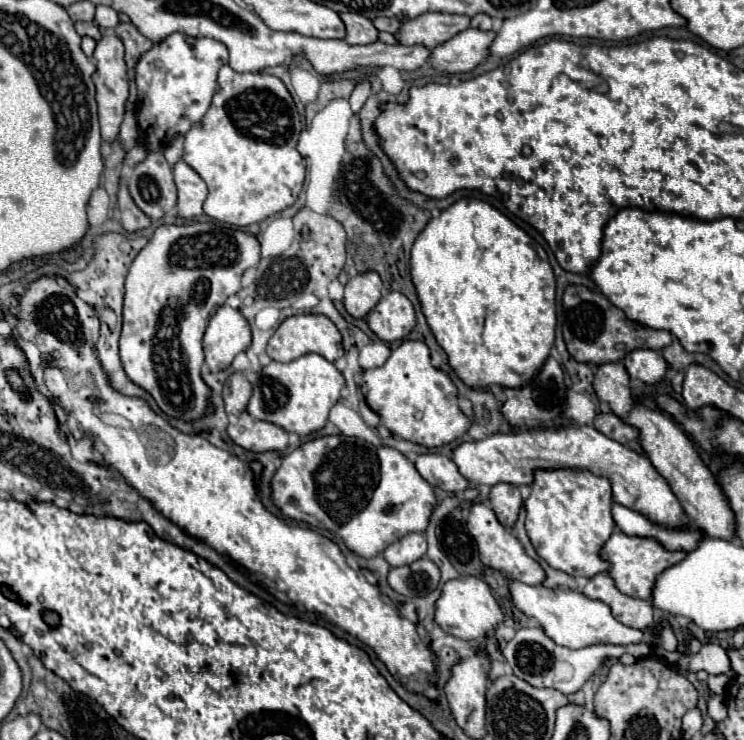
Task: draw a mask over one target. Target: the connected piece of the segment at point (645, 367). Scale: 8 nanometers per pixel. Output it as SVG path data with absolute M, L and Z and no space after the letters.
M633 349L631 353L625 355L623 365L629 377L641 379L649 385L655 385L657 381L661 381L667 371L667 361L663 359L661 353L653 349Z

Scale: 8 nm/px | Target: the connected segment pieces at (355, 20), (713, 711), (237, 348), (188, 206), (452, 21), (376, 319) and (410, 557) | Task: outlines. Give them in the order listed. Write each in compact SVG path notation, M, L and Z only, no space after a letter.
M341 13L341 21L345 23L345 41L351 45L367 45L377 41L377 29L373 23L357 13Z
M709 695L707 699L707 711L709 715L719 723L727 717L727 707L725 707L725 699L719 697L719 695Z
M221 305L211 317L203 335L205 363L211 371L223 371L233 357L251 345L251 329L247 319L229 305Z
M179 161L173 167L173 177L179 191L179 201L177 201L179 217L197 219L203 213L201 207L203 207L203 201L207 199L205 181L185 161Z
M425 13L421 17L405 21L395 39L399 45L425 45L429 49L445 43L459 31L469 27L469 17L447 13Z
M389 291L365 317L369 329L383 341L393 343L405 339L415 327L415 309L411 301L399 293Z
M409 533L385 549L385 559L393 567L409 565L425 555L425 535Z

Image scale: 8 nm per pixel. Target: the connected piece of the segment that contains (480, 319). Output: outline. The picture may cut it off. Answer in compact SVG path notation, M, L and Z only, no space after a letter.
M463 197L459 201L455 201L453 205L449 205L447 209L441 211L439 217L431 219L425 229L419 233L419 237L413 243L411 249L411 279L413 285L417 289L423 313L427 317L427 323L433 331L433 335L437 337L437 343L445 349L447 357L449 357L449 365L455 369L455 373L471 387L485 387L485 385L503 385L503 387L511 387L513 379L517 381L517 371L515 367L523 363L523 359L527 361L539 361L543 363L545 357L549 357L549 351L553 347L555 341L555 275L553 269L547 261L547 253L533 243L533 239L519 227L515 225L507 215L503 215L499 209L495 209L493 205L489 205L487 201L481 199L469 199Z

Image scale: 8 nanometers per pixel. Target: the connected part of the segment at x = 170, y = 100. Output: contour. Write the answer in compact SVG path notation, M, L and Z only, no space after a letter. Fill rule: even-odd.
M183 33L169 35L139 57L135 65L135 81L139 89L137 123L141 143L147 151L163 151L173 135L185 135L191 127L201 125L213 95L219 91L217 73L227 59L229 53L219 41L185 37Z

